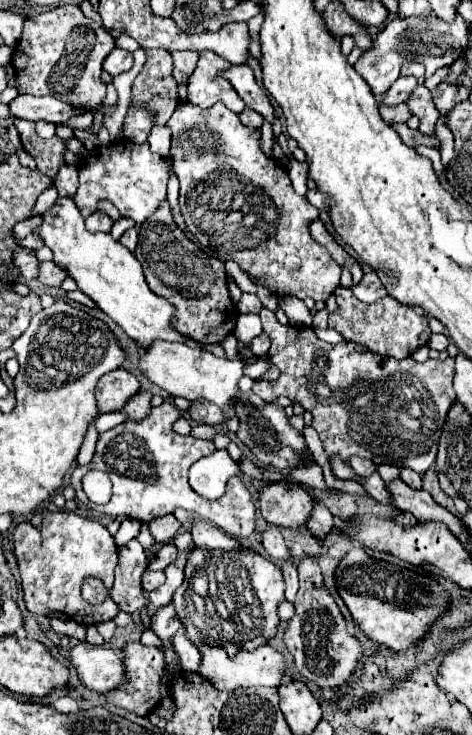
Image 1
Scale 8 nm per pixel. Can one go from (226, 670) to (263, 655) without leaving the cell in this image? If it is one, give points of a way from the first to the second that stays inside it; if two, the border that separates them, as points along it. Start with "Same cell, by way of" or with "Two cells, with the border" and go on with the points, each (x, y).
Same cell, by way of (245, 668)

